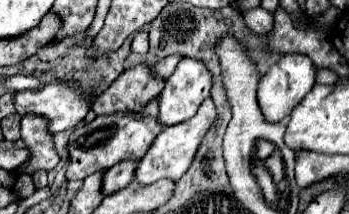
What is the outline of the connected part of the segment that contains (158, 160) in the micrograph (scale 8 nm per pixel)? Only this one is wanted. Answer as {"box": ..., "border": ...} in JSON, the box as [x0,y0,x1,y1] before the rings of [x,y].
{"box":[135,98,217,184],"border":[[[207,98],[197,114],[187,120],[187,122],[181,122],[181,124],[173,124],[173,126],[165,126],[161,130],[161,134],[155,138],[155,142],[151,144],[151,148],[147,150],[147,154],[143,156],[143,160],[139,162],[137,166],[137,172],[135,172],[135,178],[141,182],[141,184],[153,184],[161,178],[171,178],[171,180],[179,180],[193,164],[195,160],[195,154],[205,138],[205,134],[209,132],[209,128],[213,126],[213,122],[217,120],[217,110],[215,110],[215,104],[211,98]]]}

